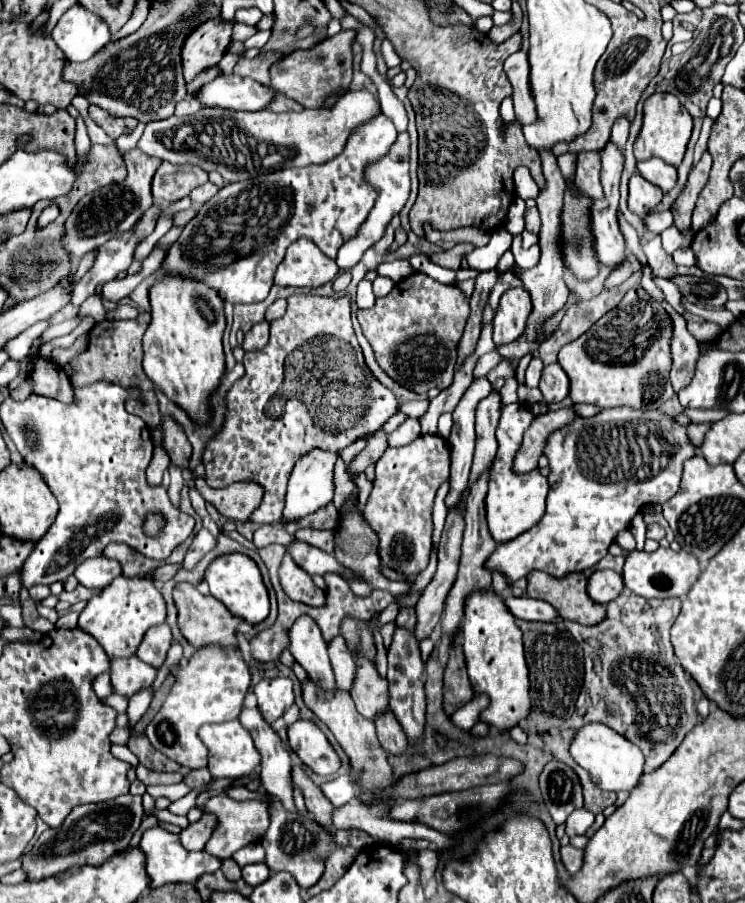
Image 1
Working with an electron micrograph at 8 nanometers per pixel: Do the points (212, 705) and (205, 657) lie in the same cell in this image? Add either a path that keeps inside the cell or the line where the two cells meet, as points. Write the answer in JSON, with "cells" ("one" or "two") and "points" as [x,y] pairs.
{"cells":"one","points":[[206,710]]}

